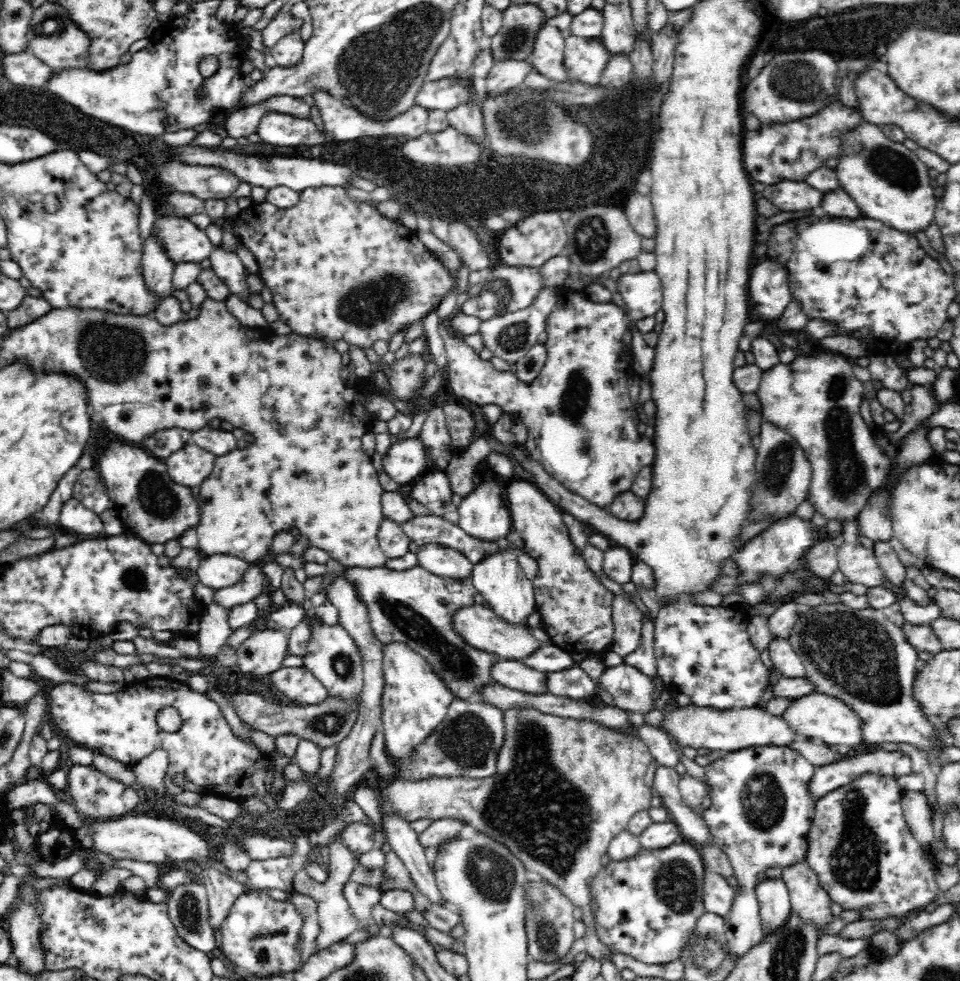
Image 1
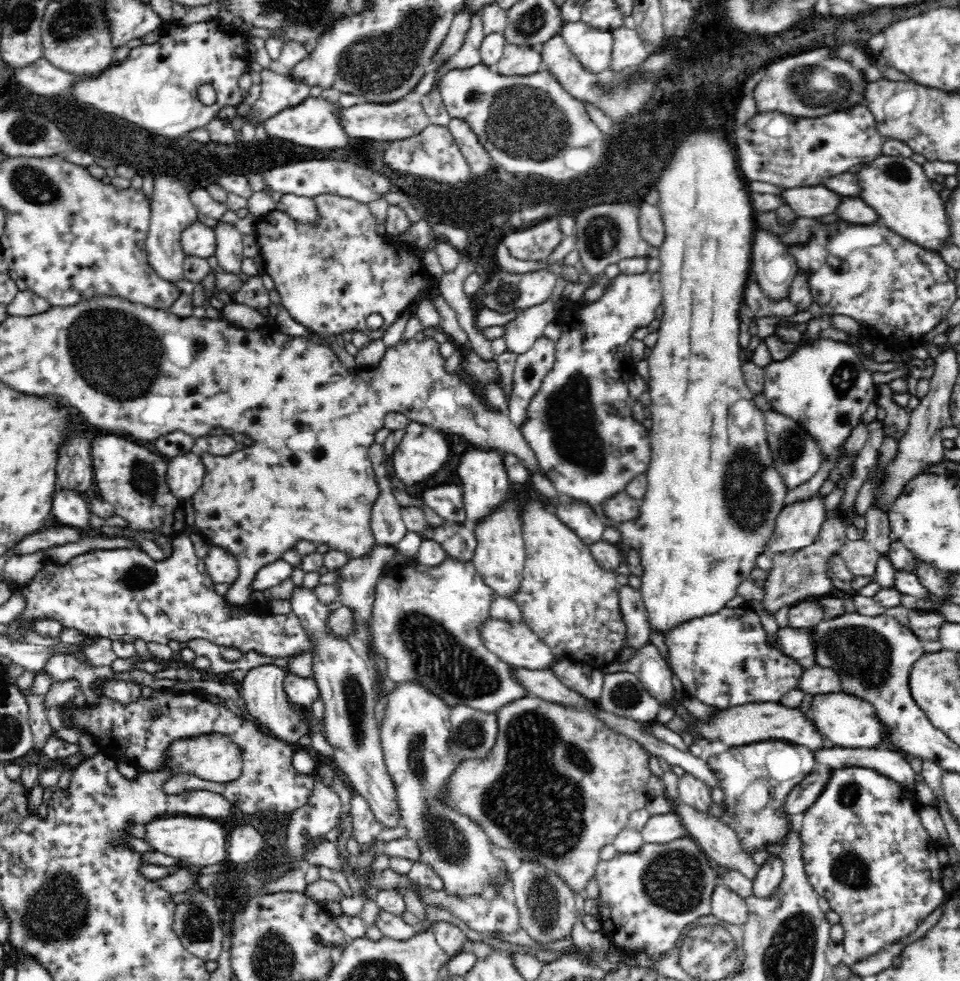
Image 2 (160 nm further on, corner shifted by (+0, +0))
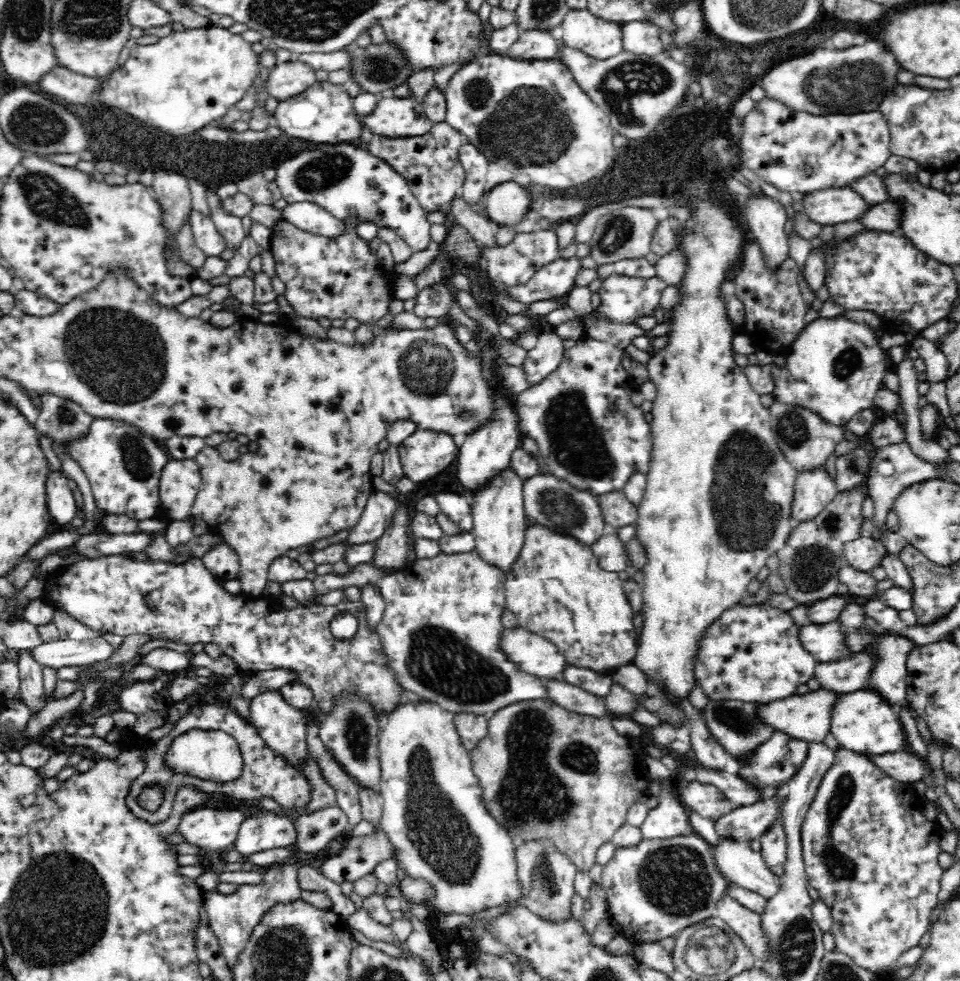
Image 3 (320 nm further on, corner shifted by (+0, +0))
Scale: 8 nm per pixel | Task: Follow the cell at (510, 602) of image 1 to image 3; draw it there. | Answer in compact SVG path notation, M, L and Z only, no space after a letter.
M506 468L484 491L473 495L471 534L475 539L475 551L486 565L496 567L506 578L521 558L525 535L531 524L523 502L523 482L511 468Z

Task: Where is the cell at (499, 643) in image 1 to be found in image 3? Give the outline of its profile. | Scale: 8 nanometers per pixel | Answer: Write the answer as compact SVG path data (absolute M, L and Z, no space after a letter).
M519 626L502 630L498 647L507 659L517 666L518 670L528 675L540 677L541 679L561 678L561 672L567 665L567 661L564 656L558 652L556 646L538 634L533 634L531 631Z

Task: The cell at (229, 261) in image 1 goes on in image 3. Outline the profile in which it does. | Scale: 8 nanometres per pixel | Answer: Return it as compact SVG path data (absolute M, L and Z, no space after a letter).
M213 189L206 191L205 200L210 208L211 219L218 232L223 236L225 248L236 252L246 237L246 230L244 230L241 218L232 216L219 207L220 198L215 195Z

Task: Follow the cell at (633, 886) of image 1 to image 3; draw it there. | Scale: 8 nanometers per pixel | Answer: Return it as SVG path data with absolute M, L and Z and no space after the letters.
M692 834L688 836L676 836L674 838L667 838L666 840L646 840L643 839L640 844L632 846L632 848L618 848L615 850L613 857L602 866L603 872L601 874L601 886L605 892L605 901L608 903L609 919L618 927L620 934L626 936L630 941L637 944L642 942L648 942L648 944L654 944L654 942L660 942L660 940L666 940L670 936L678 936L687 926L696 924L706 918L716 916L716 905L718 899L726 894L726 890L730 883L728 879L719 871L715 865L713 857L712 847L706 842L705 839L698 834Z

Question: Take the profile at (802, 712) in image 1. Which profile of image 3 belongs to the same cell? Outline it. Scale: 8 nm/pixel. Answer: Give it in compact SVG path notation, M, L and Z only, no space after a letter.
M871 690L838 695L829 710L829 732L845 750L868 755L910 751L898 712Z

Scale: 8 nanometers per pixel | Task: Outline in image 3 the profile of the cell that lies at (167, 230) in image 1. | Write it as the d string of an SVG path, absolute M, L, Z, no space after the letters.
M192 210L189 230L191 230L193 241L196 243L197 248L207 257L219 256L225 249L223 236L218 232L210 216Z

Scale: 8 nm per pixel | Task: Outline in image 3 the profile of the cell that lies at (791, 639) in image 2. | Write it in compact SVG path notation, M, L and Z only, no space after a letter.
M836 621L822 625L806 624L798 630L800 645L818 663L846 660L849 655L844 645L844 632L838 629Z

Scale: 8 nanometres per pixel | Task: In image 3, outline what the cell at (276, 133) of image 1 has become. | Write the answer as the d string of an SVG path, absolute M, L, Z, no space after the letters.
M328 81L317 82L299 96L279 102L273 118L278 130L282 130L286 136L316 144L344 144L356 140L358 136L364 136L359 116L354 112L353 99L348 92Z

